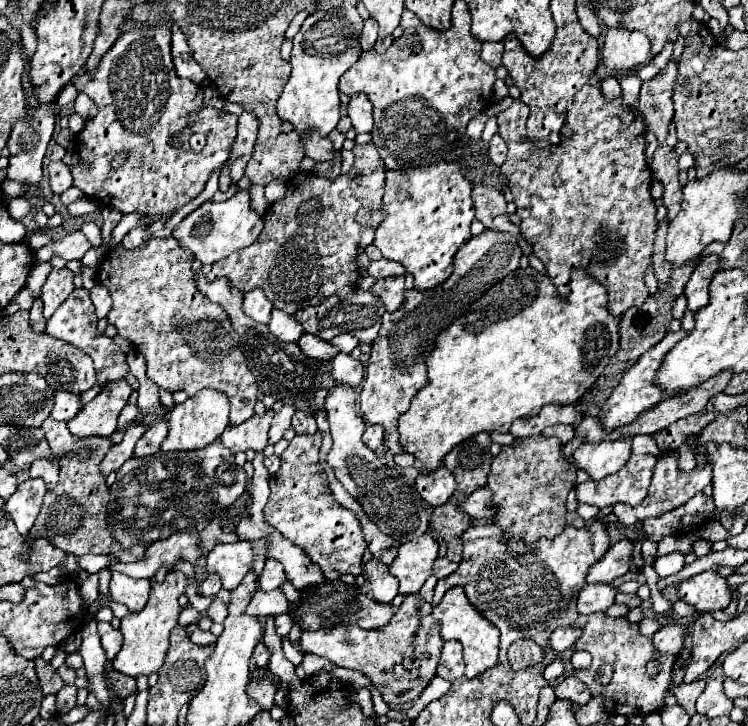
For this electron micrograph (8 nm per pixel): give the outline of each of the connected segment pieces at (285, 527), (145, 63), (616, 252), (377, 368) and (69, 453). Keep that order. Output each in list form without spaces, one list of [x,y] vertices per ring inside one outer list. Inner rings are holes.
[[[321,433],[295,435],[281,455],[281,467],[271,477],[271,497],[263,509],[265,523],[275,527],[285,539],[299,545],[323,571],[329,581],[341,573],[359,575],[361,557],[367,549],[359,519],[353,511],[339,505],[329,491],[327,475],[319,465]]]
[[[141,25],[125,31],[101,57],[93,75],[85,71],[83,75],[73,77],[73,85],[79,93],[89,95],[97,105],[97,115],[89,119],[75,137],[79,163],[71,167],[73,185],[79,187],[87,197],[97,197],[97,201],[101,201],[105,207],[115,207],[121,213],[173,213],[197,197],[203,191],[209,175],[217,171],[229,157],[229,145],[235,137],[237,117],[215,107],[203,107],[203,89],[177,75],[171,59],[171,31],[167,25]],[[193,109],[199,109],[199,115],[195,123],[187,127],[185,117]],[[191,133],[203,133],[207,137],[203,151],[193,153],[189,149]],[[173,137],[179,139],[179,145],[173,143]],[[117,153],[127,153],[127,161],[113,169],[111,161]],[[85,163],[89,169],[83,167]]]
[[[585,85],[573,97],[573,103],[567,107],[561,141],[557,145],[547,141],[531,141],[525,126],[528,116],[529,107],[519,99],[497,115],[499,135],[509,147],[507,159],[501,165],[501,173],[509,181],[507,187],[513,193],[513,203],[517,205],[517,215],[521,217],[521,235],[533,247],[533,253],[543,261],[545,271],[557,287],[559,295],[569,295],[571,269],[583,267],[597,281],[607,285],[609,311],[621,317],[625,309],[639,305],[649,295],[643,279],[651,265],[653,229],[657,219],[653,197],[649,195],[653,177],[643,155],[647,145],[645,119],[637,109],[625,105],[623,97],[607,101],[605,95],[593,85]]]
[[[485,229],[481,235],[471,237],[453,257],[453,273],[447,281],[429,291],[409,289],[405,301],[395,313],[385,313],[377,339],[371,343],[371,355],[367,361],[367,375],[361,385],[359,405],[365,423],[379,423],[385,429],[387,451],[403,453],[399,445],[397,419],[409,409],[409,403],[417,389],[427,381],[427,357],[435,347],[435,339],[441,329],[447,329],[457,321],[473,301],[477,301],[491,285],[519,267],[521,249],[517,237],[511,233],[499,233]]]
[[[45,419],[41,429],[45,431],[45,439],[49,441],[51,453],[59,457],[61,463],[61,473],[59,473],[59,483],[55,489],[49,489],[45,493],[43,509],[39,513],[39,519],[35,521],[33,529],[29,535],[25,535],[25,541],[37,541],[39,537],[47,539],[53,547],[73,553],[73,555],[87,555],[87,553],[97,553],[97,555],[107,555],[113,553],[119,561],[131,563],[139,561],[145,555],[145,547],[137,549],[121,549],[117,541],[107,531],[107,501],[109,501],[109,487],[105,485],[105,477],[99,471],[99,463],[105,457],[105,453],[111,449],[111,439],[109,437],[75,437],[69,429],[67,423],[63,421],[53,421]],[[81,449],[91,449],[89,457],[81,457]]]

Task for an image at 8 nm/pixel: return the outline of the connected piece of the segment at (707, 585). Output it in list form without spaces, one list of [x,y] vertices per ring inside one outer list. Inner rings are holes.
[[[715,571],[699,573],[677,585],[677,595],[681,601],[693,605],[699,613],[725,609],[731,601],[729,585]]]

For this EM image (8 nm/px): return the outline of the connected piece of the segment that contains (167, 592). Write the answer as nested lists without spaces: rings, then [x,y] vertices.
[[[169,571],[165,581],[151,581],[151,593],[147,605],[139,613],[127,613],[121,619],[121,633],[123,633],[123,647],[113,659],[113,669],[119,673],[125,673],[129,677],[137,675],[151,675],[159,671],[163,665],[167,647],[169,647],[169,635],[173,627],[177,625],[177,615],[181,611],[179,607],[179,595],[185,593],[187,587],[187,575],[181,571]]]

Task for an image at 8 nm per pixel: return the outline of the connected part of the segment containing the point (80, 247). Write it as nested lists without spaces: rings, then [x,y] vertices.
[[[75,231],[71,235],[65,235],[61,239],[55,239],[49,245],[33,251],[33,259],[37,263],[45,263],[53,255],[59,255],[59,257],[63,257],[67,261],[69,259],[81,259],[89,249],[91,249],[91,243],[87,241],[87,237],[81,231]]]

